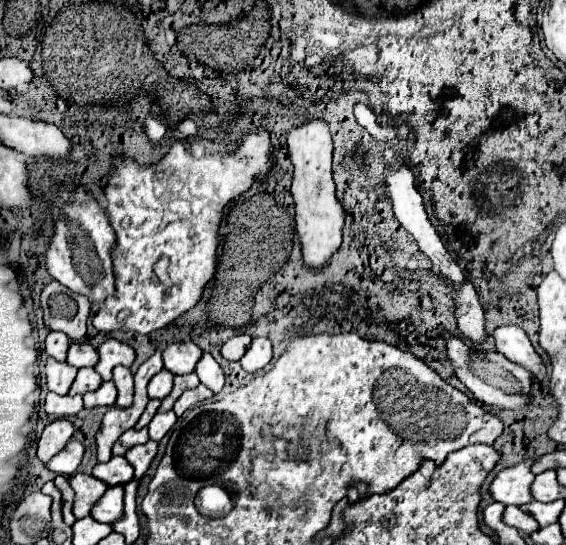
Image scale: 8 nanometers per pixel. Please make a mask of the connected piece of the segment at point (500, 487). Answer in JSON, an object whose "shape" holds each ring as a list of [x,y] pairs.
{"shape":[[[520,461],[518,465],[502,469],[488,487],[494,501],[504,505],[524,505],[532,501],[530,485],[534,481],[534,473],[530,471],[530,465],[532,461]]]}

